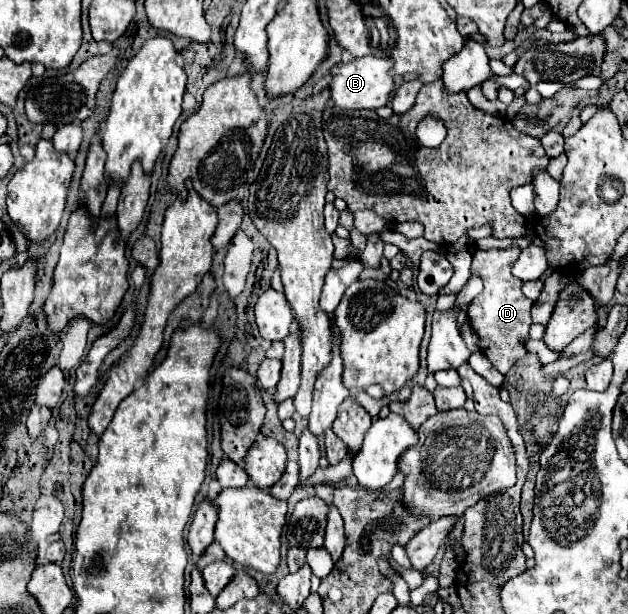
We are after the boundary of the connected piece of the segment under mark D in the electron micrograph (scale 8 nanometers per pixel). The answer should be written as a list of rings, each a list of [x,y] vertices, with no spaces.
[[[512,247],[512,249],[490,249],[490,251],[476,251],[474,257],[472,257],[472,275],[480,277],[484,281],[484,291],[472,299],[472,303],[468,305],[468,321],[472,325],[472,329],[476,331],[478,335],[478,347],[480,351],[486,355],[486,359],[502,373],[506,375],[510,371],[510,367],[522,359],[526,355],[526,339],[530,337],[528,331],[530,331],[530,325],[532,325],[532,301],[526,299],[520,291],[520,285],[522,281],[520,279],[514,279],[512,277],[512,265],[514,261],[518,259],[520,255],[520,249]]]

